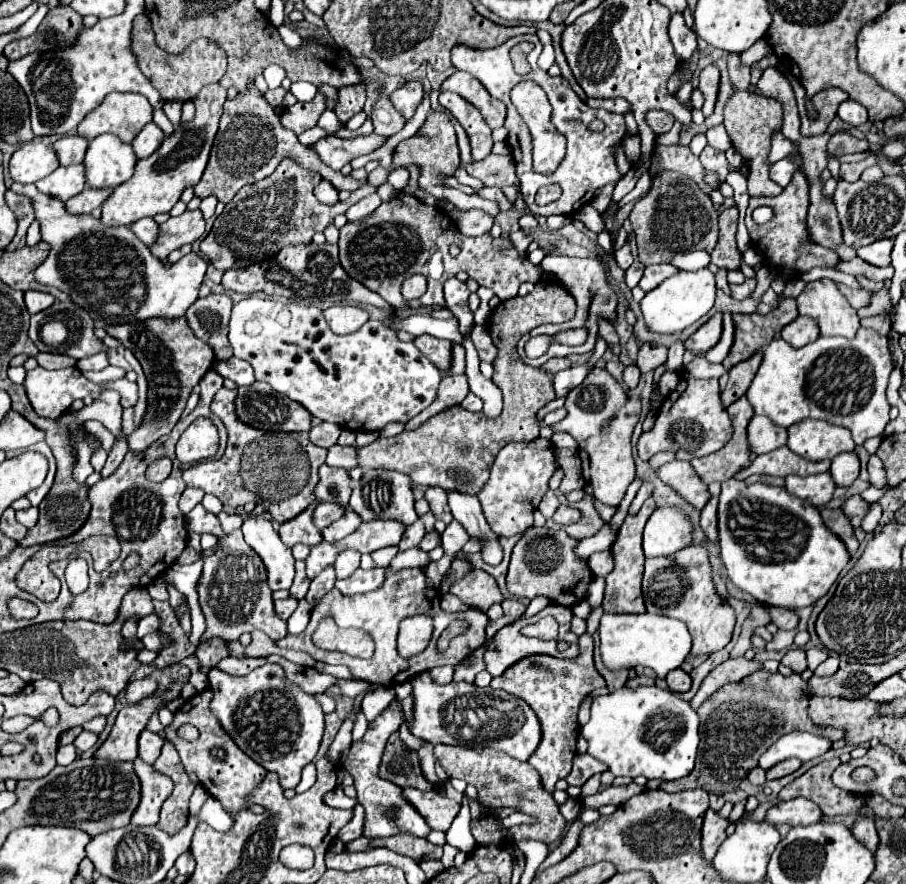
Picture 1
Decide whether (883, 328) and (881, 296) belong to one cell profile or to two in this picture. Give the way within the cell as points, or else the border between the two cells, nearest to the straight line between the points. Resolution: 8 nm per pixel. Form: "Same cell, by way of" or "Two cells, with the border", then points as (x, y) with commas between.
Two cells, with the border (860, 318), (871, 317), (878, 314), (890, 314)

